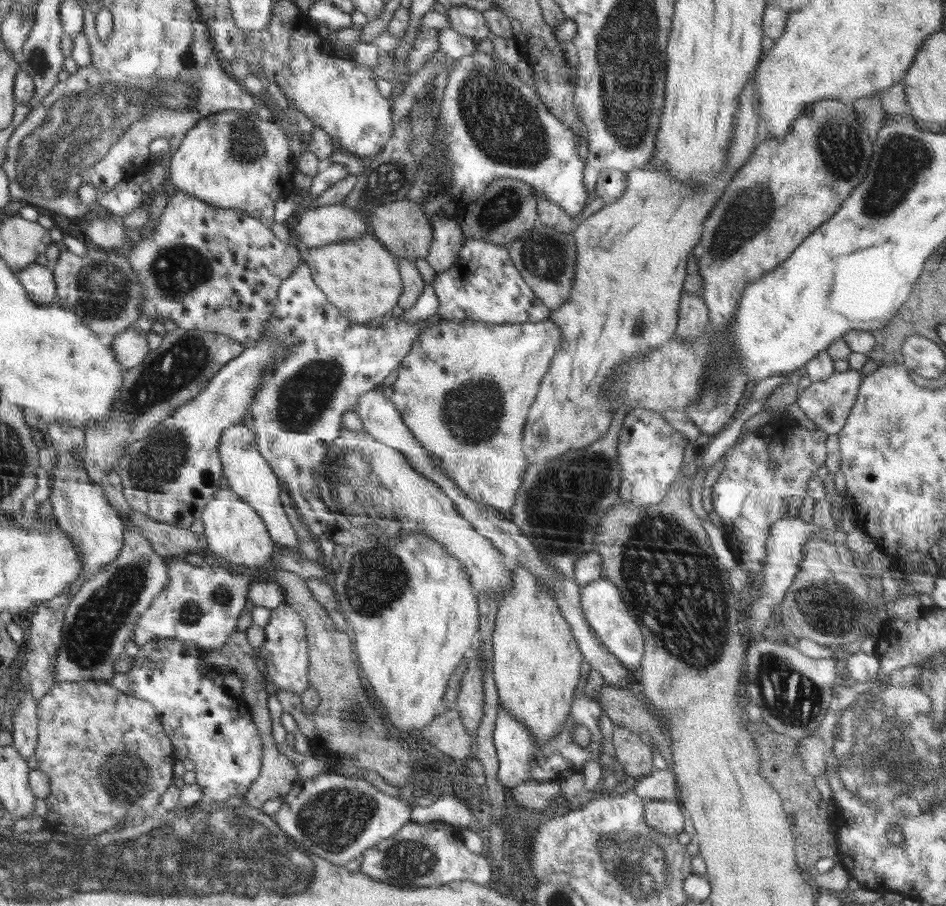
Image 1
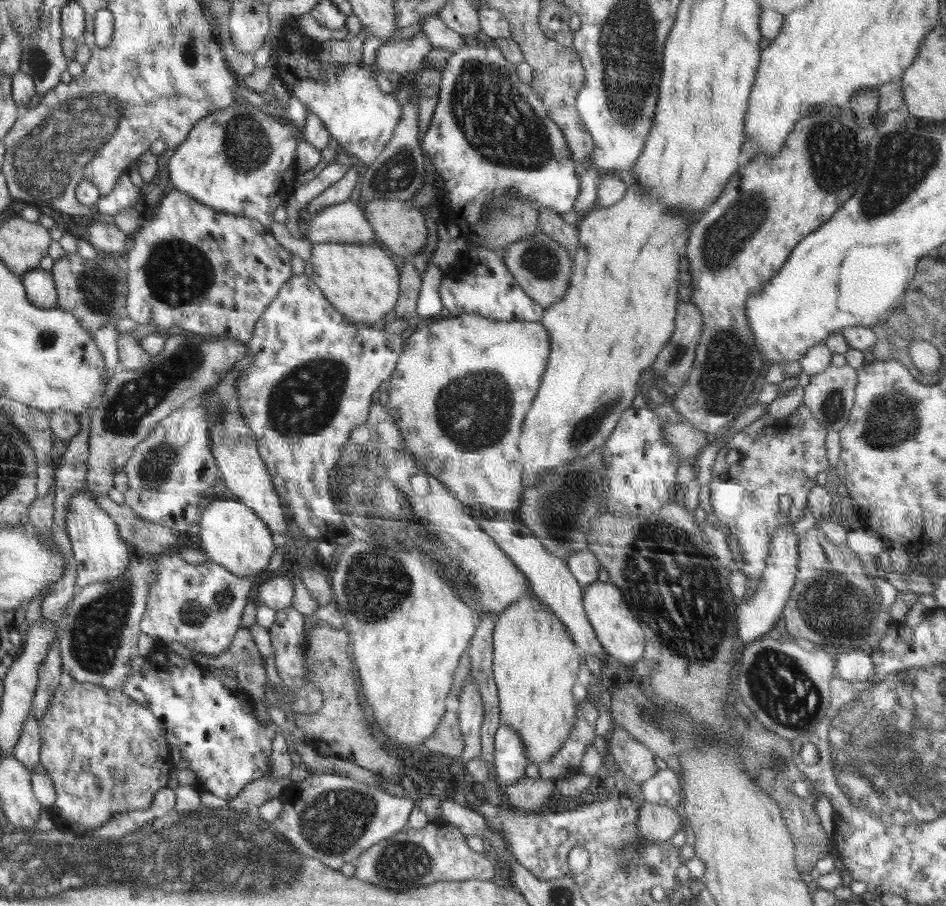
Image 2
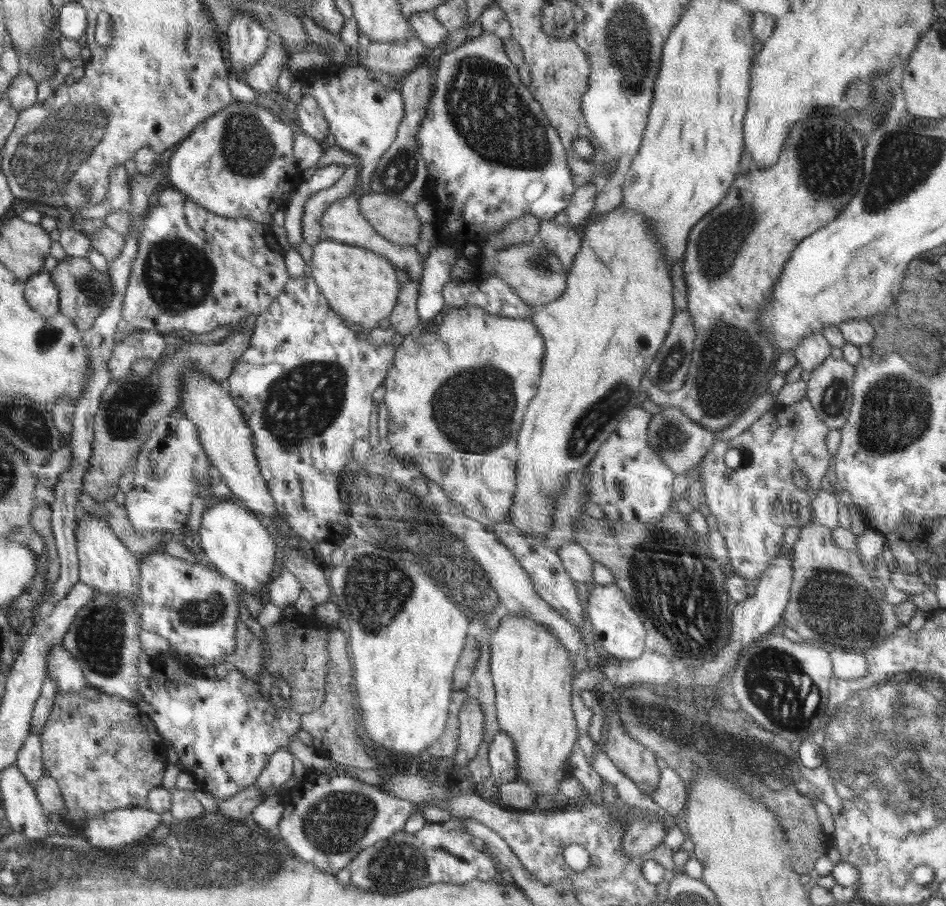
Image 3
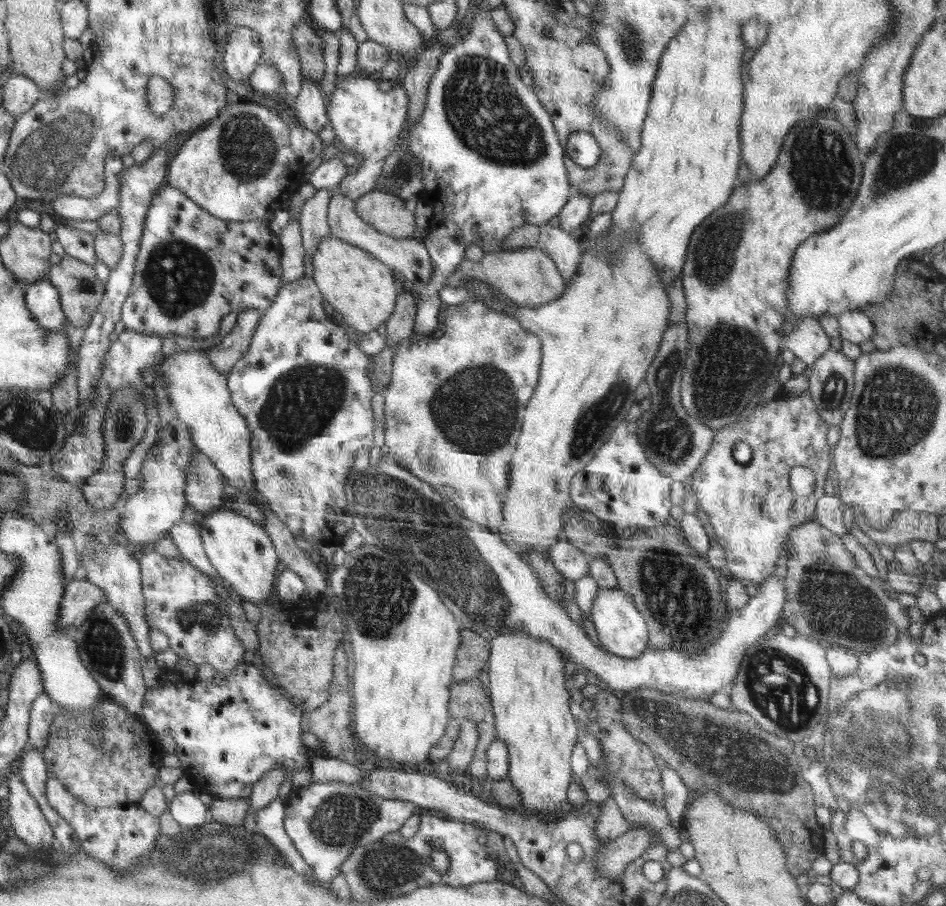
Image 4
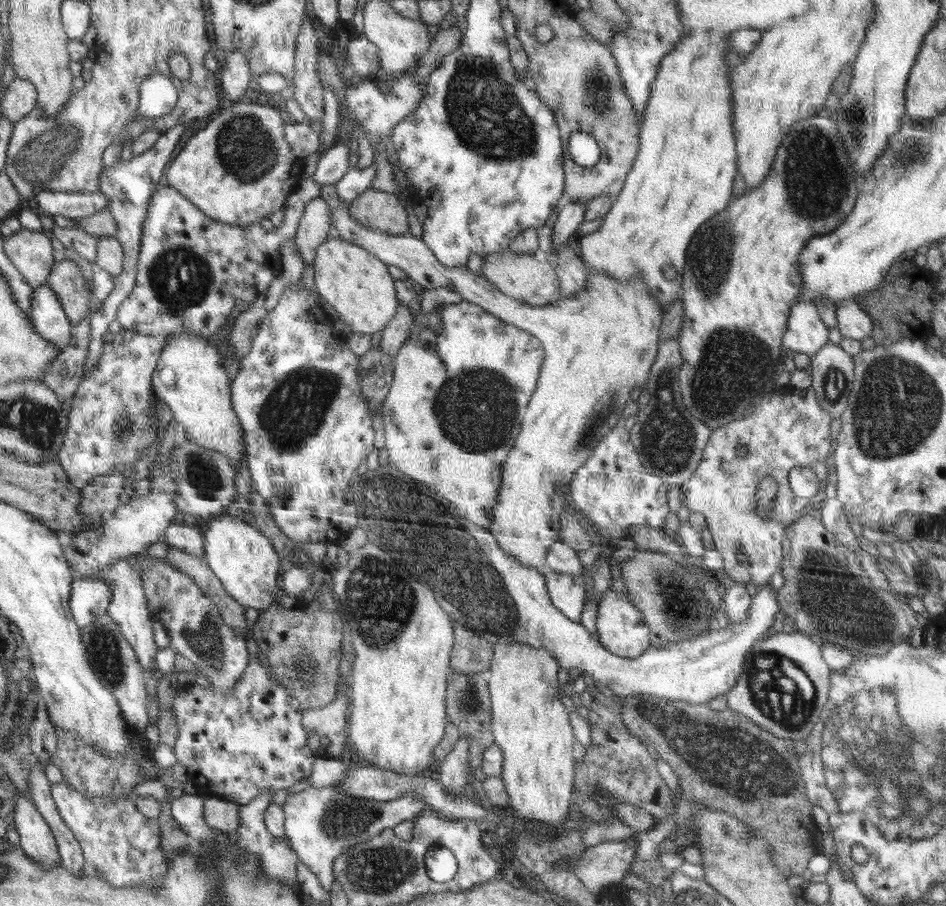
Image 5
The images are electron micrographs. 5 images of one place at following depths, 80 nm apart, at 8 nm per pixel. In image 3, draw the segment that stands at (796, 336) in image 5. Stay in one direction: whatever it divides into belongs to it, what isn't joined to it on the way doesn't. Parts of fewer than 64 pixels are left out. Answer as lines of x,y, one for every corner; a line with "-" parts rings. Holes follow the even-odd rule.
810,333
795,346
793,354
803,370
812,372
831,355
830,349
830,343
823,333

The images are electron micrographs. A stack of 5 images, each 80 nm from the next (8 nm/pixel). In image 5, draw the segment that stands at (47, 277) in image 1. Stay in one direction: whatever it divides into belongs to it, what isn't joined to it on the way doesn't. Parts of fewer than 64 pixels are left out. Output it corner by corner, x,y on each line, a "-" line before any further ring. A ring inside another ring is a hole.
50,286
33,289
30,320
34,330
58,350
63,350
69,344
72,325
59,295

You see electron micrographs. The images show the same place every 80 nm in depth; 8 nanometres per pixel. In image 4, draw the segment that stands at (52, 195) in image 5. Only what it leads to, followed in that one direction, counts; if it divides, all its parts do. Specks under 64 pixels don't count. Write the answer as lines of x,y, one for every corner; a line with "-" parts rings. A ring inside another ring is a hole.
108,155
105,160
105,187
102,193
94,197
62,196
50,201
54,209
54,217
72,218
76,220
96,220
112,209
116,209
120,202
120,176
125,170
119,156

